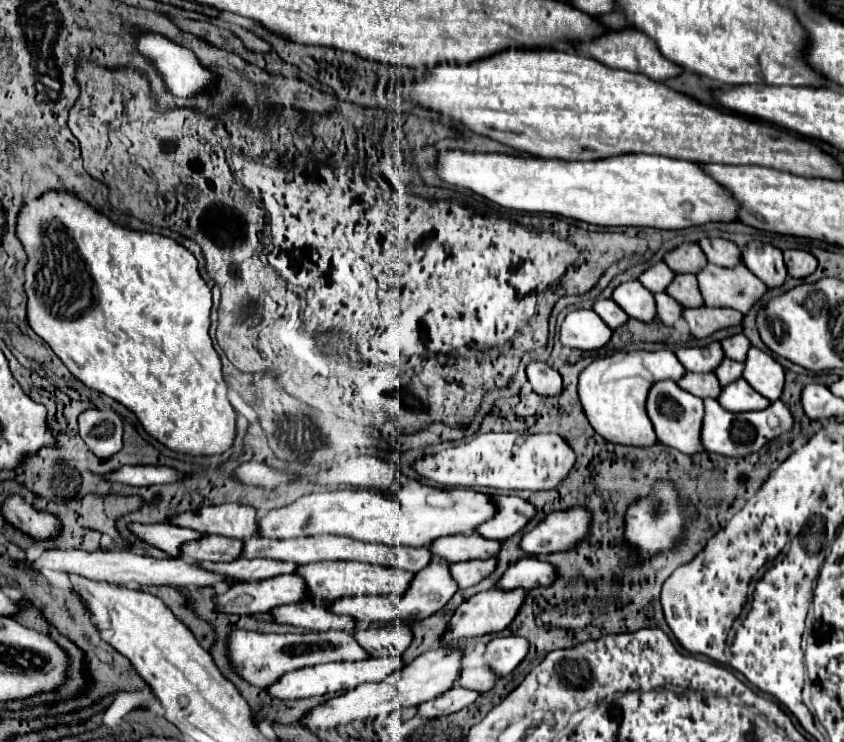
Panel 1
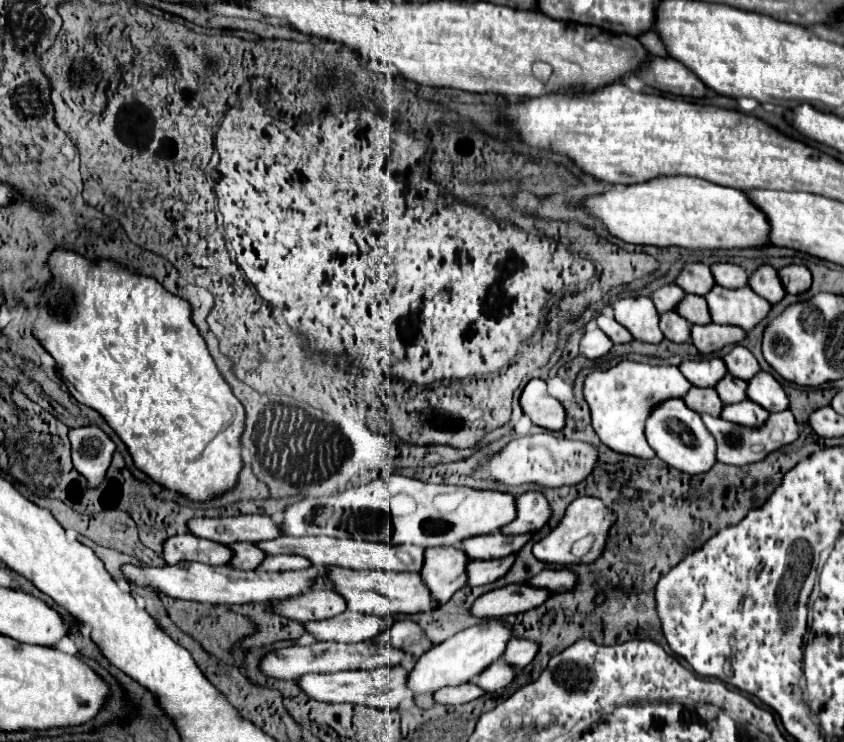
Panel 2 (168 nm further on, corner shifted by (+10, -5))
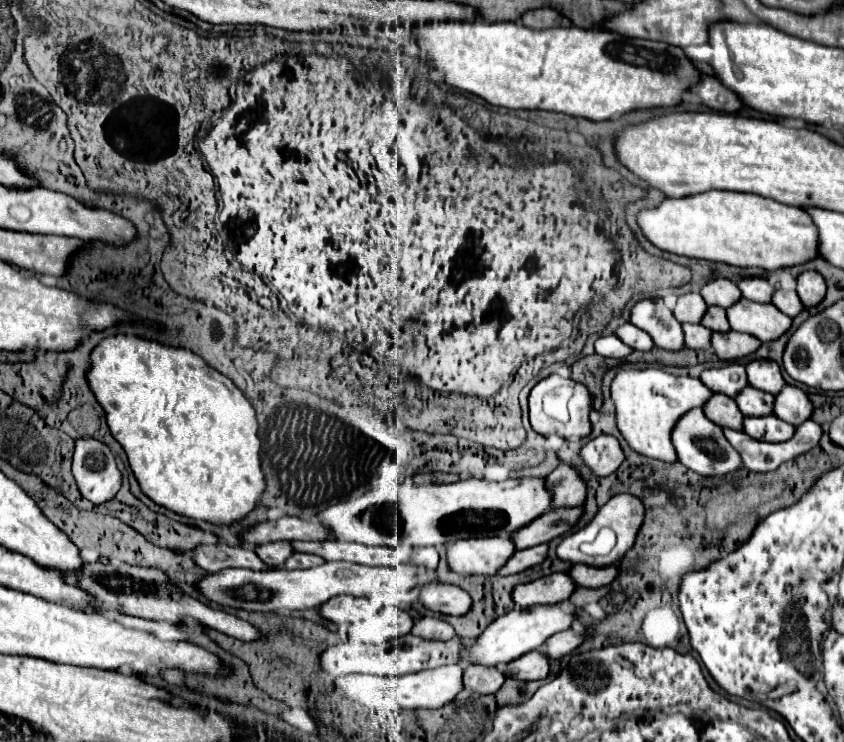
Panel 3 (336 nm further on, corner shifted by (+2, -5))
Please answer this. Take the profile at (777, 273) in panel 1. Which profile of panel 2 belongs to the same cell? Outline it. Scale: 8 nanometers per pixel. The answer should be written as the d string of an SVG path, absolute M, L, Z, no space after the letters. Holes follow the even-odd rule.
M770 264L758 266L752 276L748 278L748 286L762 298L766 298L770 304L776 304L784 298L784 286L776 274L776 270Z

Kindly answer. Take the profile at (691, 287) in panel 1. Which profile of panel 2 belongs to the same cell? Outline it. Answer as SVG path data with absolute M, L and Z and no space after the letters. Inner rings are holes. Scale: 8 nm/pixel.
M686 294L678 306L676 306L676 312L686 318L690 324L708 324L712 322L710 320L710 314L708 314L708 306L706 306L706 300L702 296L696 296L696 294Z

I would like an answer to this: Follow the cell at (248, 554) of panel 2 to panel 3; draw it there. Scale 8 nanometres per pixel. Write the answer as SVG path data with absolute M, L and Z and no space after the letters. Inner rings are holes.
M272 542L272 544L260 544L254 548L260 560L272 564L272 566L282 566L286 558L294 554L294 548L290 542Z

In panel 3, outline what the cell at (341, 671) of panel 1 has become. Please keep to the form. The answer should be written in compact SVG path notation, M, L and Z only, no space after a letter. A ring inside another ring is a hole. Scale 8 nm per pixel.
M440 666L436 670L414 672L406 676L368 676L368 674L348 674L336 680L342 696L364 704L370 710L418 710L418 708L442 708L452 702L456 694L464 688L460 666Z

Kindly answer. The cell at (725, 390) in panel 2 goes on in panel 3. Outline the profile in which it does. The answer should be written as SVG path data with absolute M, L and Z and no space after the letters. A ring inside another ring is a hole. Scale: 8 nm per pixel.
M746 388L744 392L740 392L740 396L734 398L738 408L742 410L744 416L770 416L774 414L774 396L760 392L756 388Z

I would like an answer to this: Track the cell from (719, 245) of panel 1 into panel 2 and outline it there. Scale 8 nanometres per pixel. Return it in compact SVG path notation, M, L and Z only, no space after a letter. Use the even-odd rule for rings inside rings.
M730 262L712 264L712 276L724 288L742 288L748 282L748 274L738 264Z

